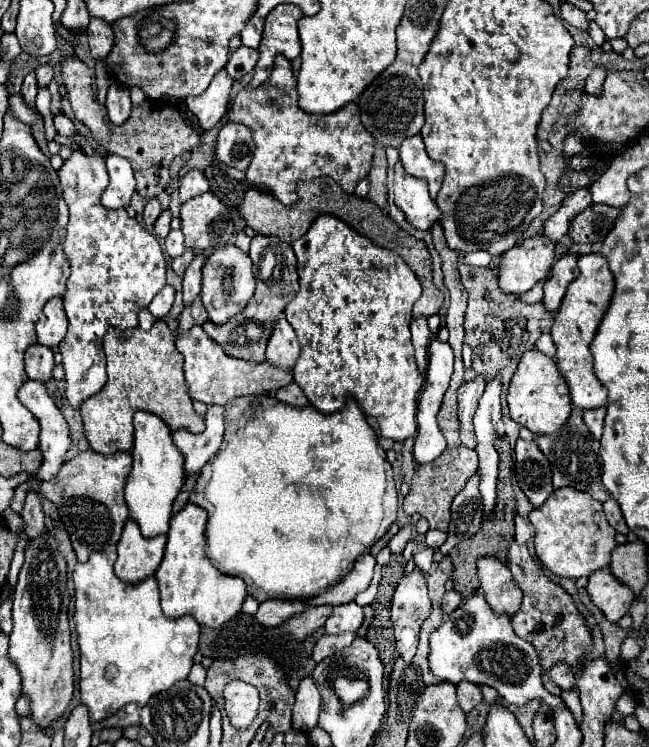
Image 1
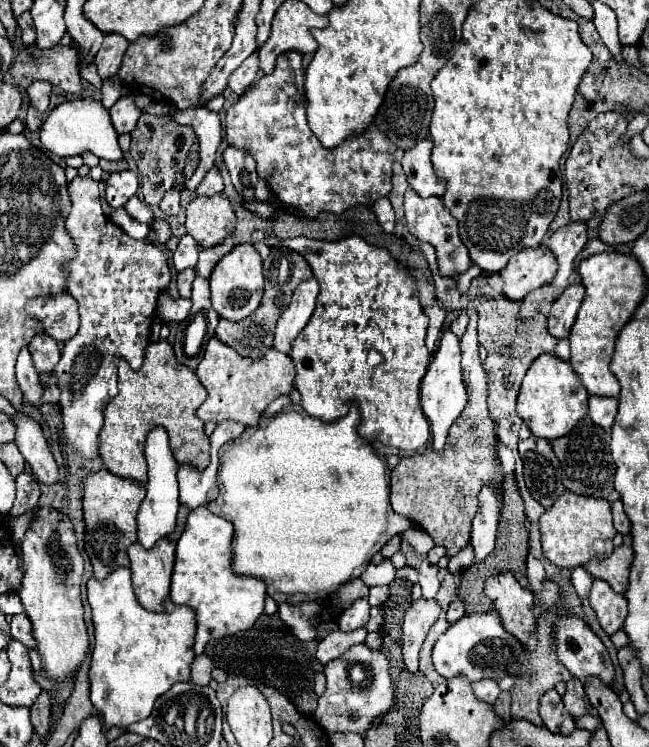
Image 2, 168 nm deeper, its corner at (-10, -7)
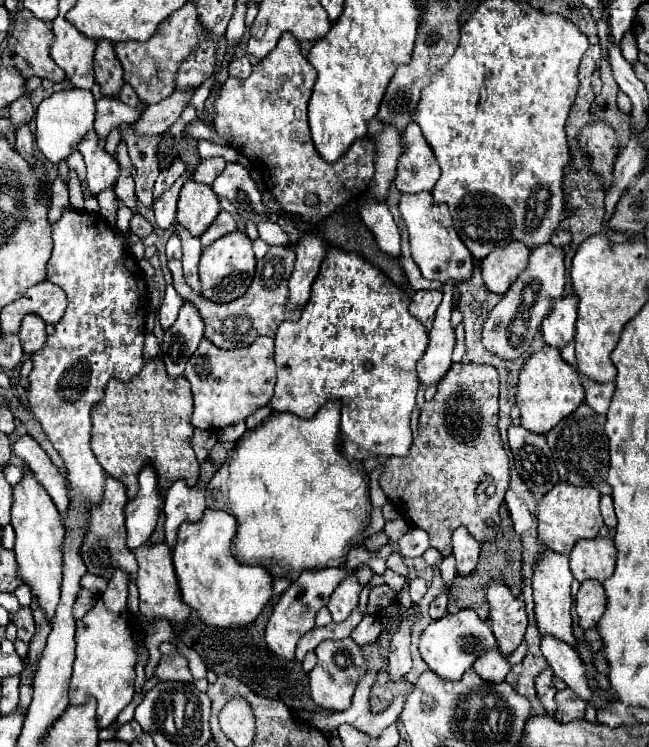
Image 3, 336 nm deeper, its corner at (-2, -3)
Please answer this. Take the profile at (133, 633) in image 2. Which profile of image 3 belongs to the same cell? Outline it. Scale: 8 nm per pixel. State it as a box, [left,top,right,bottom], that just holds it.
[69,569,139,727]

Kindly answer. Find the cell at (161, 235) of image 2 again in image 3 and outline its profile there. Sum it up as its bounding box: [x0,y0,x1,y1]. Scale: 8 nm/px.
[131,213,153,239]

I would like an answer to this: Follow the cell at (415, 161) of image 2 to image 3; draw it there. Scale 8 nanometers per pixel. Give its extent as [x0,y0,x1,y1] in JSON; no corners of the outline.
[395,121,441,193]

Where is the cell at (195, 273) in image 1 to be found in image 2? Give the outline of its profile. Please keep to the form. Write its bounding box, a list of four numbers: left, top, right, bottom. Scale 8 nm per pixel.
[195,235,235,277]

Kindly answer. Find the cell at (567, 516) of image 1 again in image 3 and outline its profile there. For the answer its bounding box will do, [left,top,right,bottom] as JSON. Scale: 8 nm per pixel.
[537,481,603,553]

